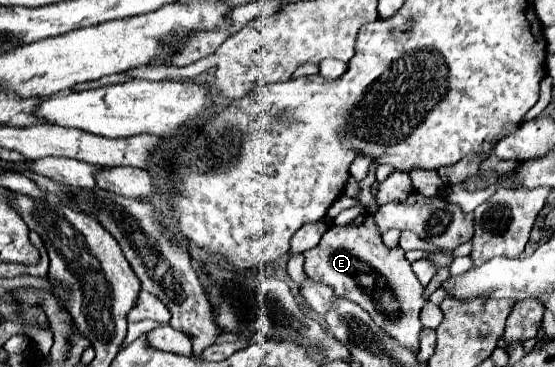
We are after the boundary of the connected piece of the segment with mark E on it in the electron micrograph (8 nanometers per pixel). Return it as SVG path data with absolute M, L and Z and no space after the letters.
M370 213L356 217L344 227L330 227L320 243L304 251L304 271L314 281L332 287L338 297L344 297L370 313L370 317L392 335L400 345L418 349L418 335L423 328L420 309L427 302L424 287L412 273L402 247L388 249L378 233L378 225Z

